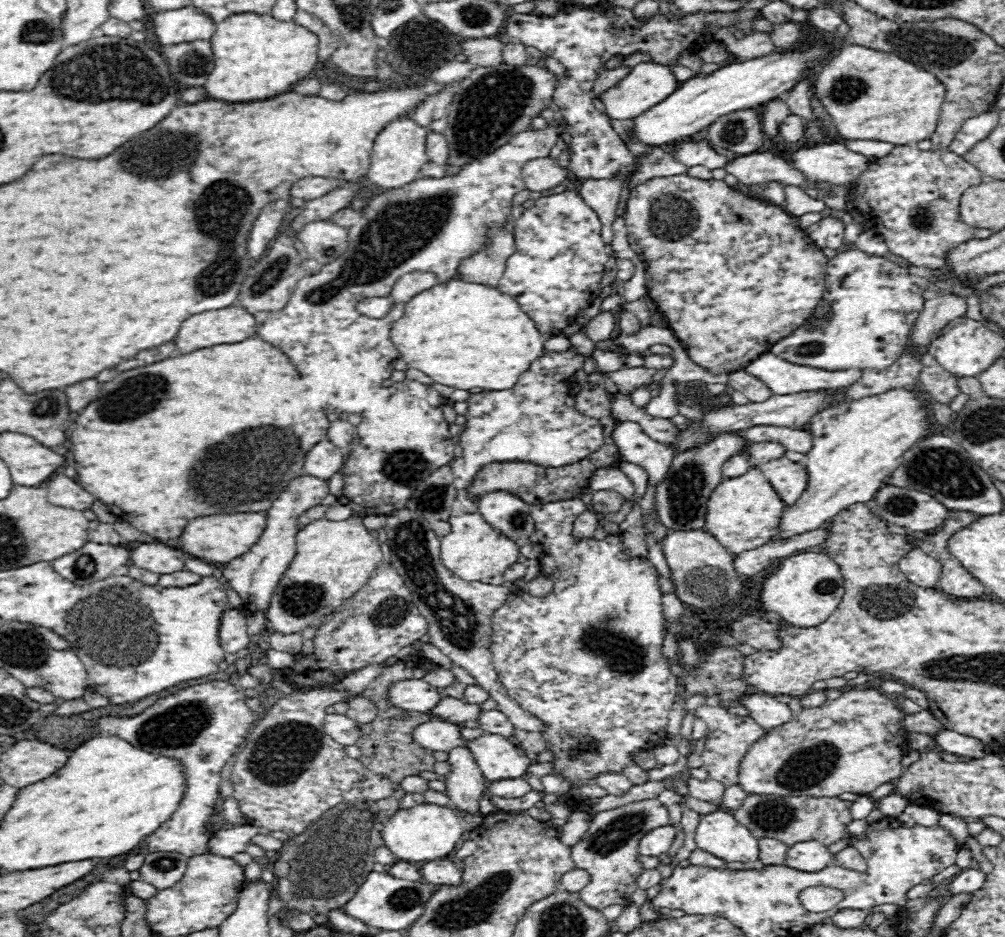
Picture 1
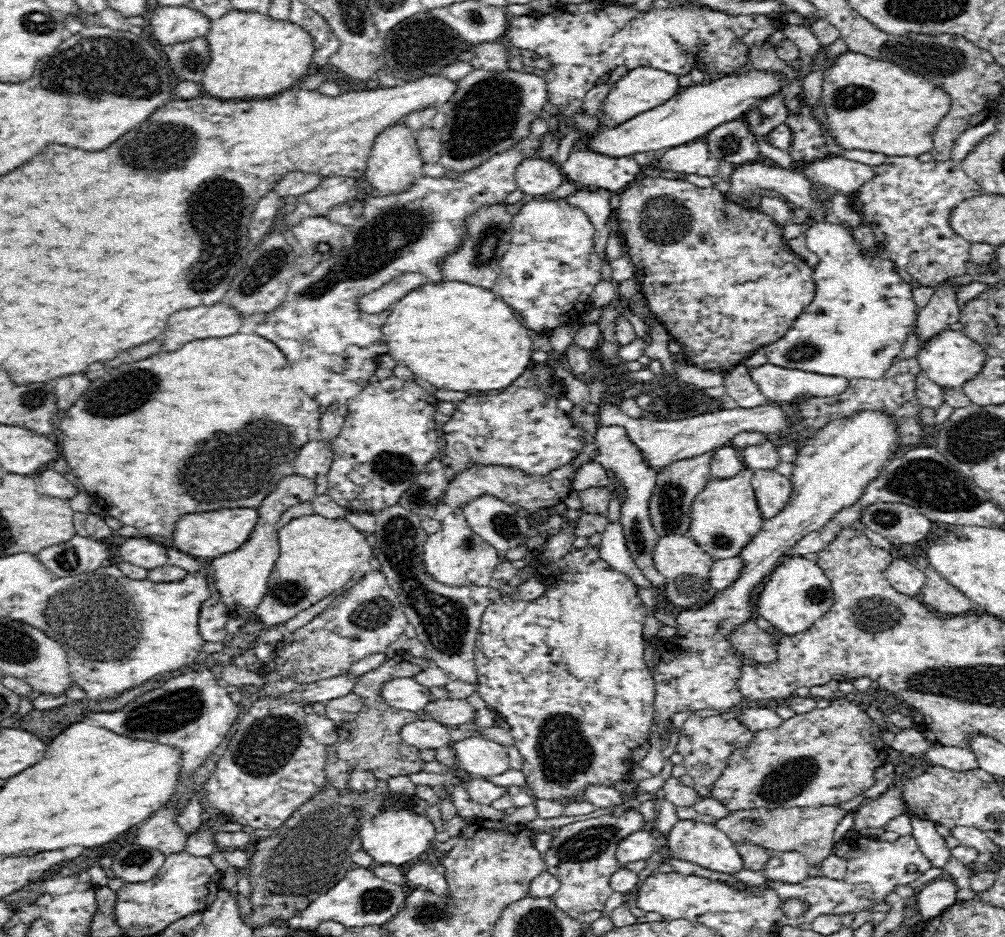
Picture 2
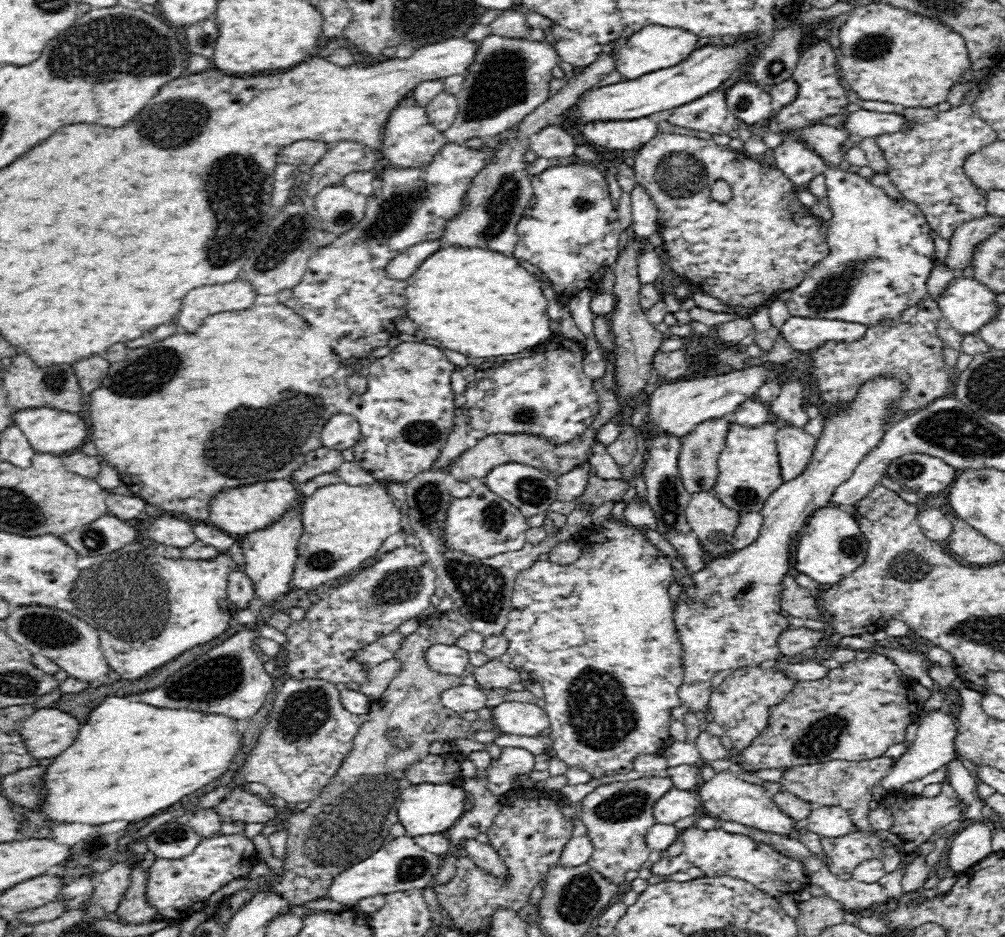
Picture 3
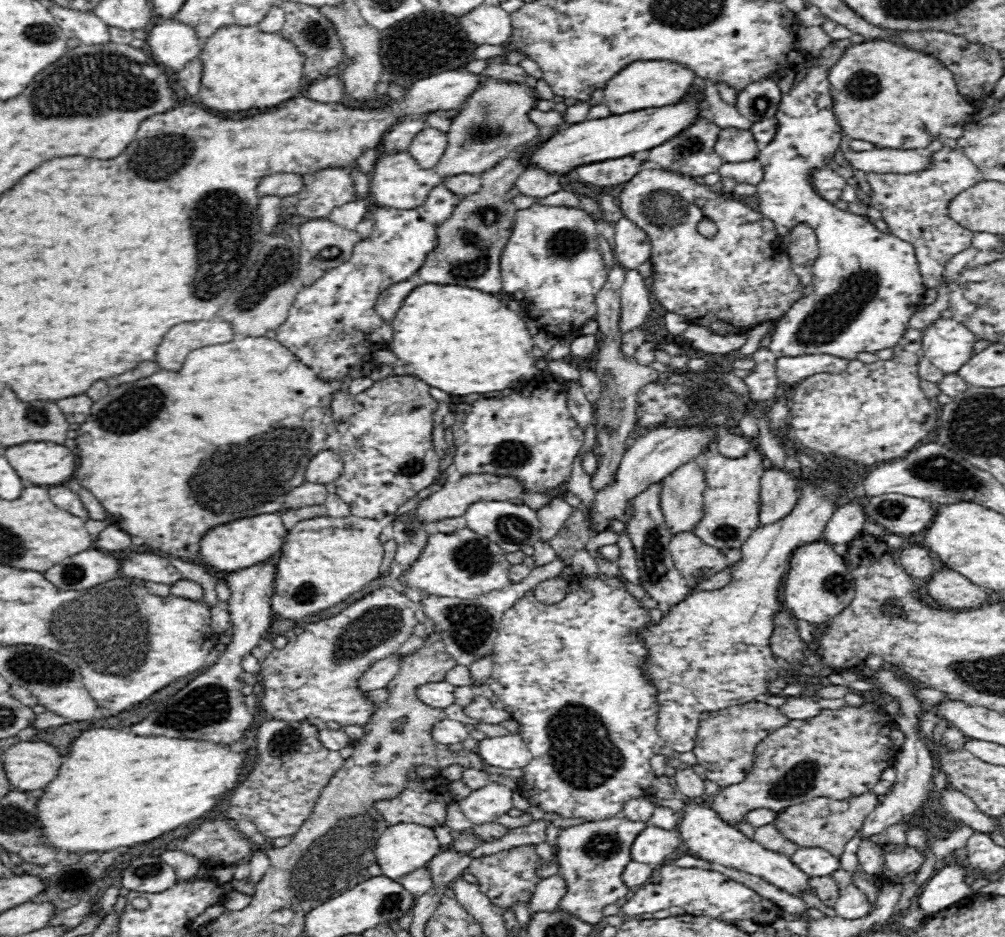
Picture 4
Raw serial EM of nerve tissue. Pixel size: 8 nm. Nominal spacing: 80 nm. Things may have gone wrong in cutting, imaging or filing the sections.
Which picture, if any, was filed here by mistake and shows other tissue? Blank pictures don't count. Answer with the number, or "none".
none

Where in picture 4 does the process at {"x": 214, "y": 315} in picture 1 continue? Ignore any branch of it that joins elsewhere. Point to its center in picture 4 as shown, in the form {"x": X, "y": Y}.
{"x": 182, "y": 339}

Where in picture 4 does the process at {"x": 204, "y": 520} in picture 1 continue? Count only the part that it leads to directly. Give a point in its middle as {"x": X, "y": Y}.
{"x": 240, "y": 545}

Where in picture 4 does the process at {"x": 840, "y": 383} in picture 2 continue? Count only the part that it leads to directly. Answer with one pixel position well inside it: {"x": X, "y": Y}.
{"x": 790, "y": 371}

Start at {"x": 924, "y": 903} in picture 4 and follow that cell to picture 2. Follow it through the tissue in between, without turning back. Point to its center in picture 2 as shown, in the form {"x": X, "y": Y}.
{"x": 936, "y": 897}

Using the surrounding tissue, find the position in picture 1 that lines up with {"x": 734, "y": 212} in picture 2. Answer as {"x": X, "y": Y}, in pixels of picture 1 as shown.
{"x": 739, "y": 205}

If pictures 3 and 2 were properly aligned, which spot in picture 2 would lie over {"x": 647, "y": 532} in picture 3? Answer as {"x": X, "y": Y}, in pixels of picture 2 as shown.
{"x": 617, "y": 573}

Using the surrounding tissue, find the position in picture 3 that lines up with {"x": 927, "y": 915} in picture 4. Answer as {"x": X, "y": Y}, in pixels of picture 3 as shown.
{"x": 946, "y": 875}

